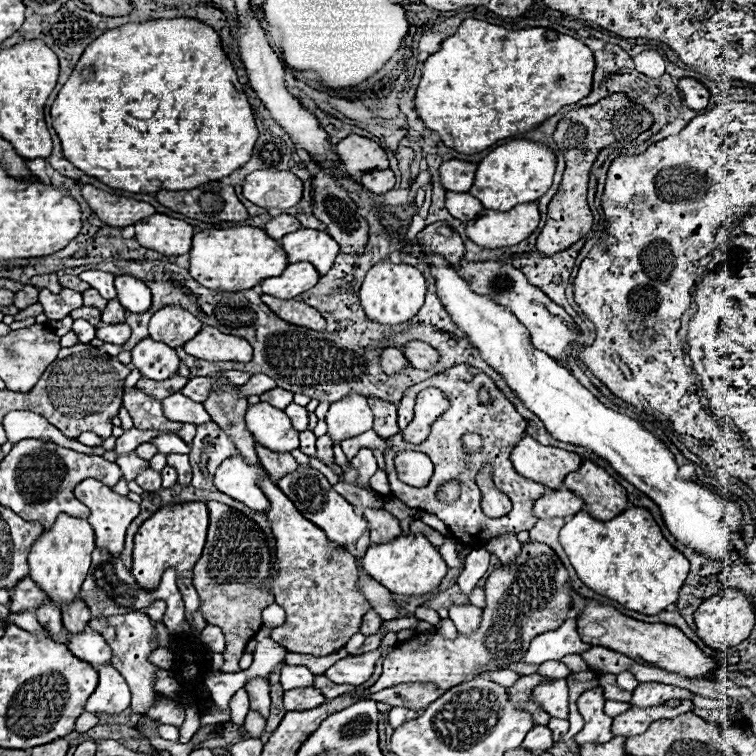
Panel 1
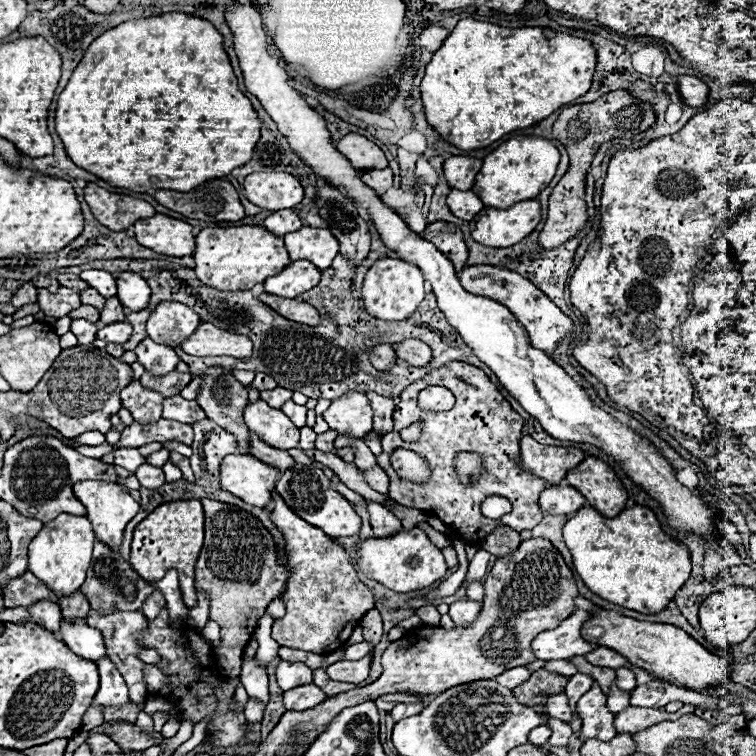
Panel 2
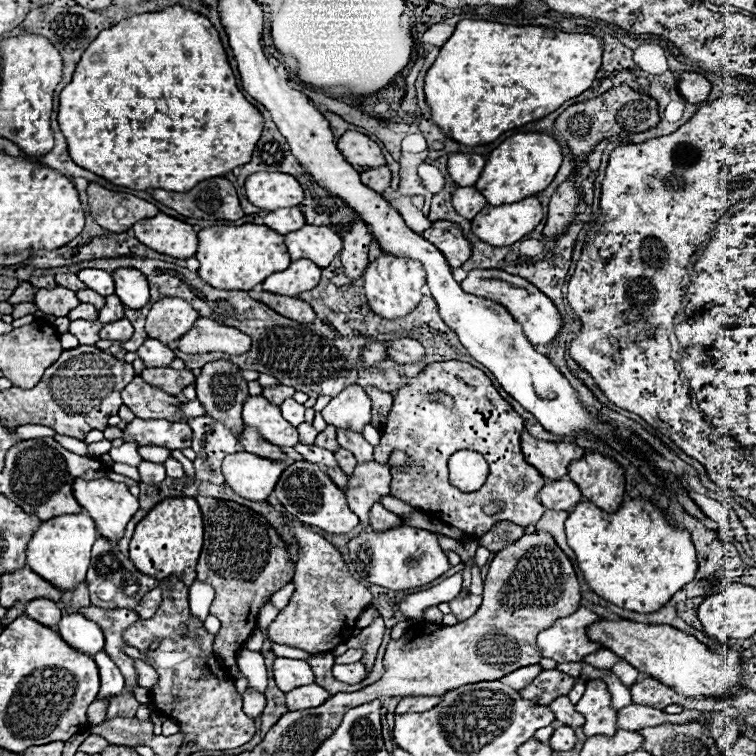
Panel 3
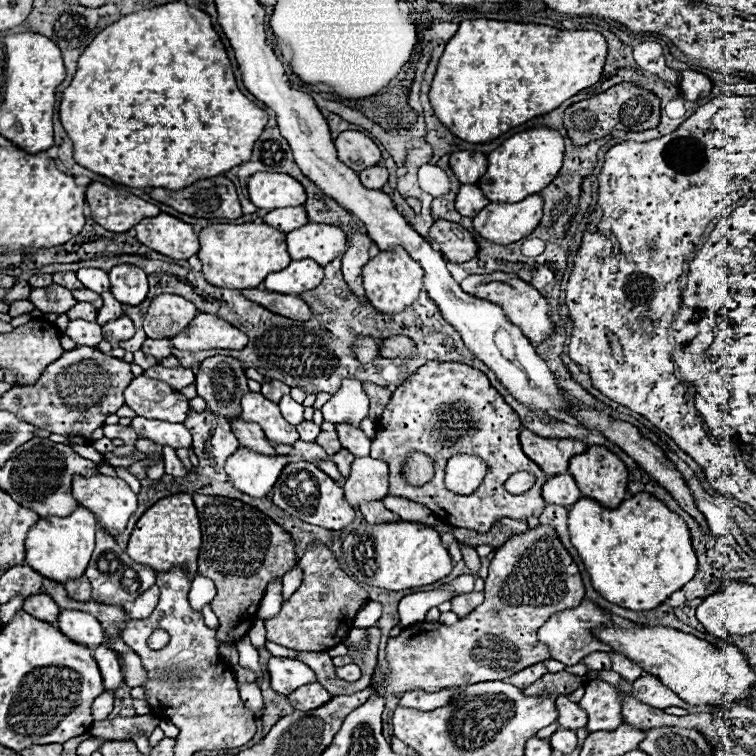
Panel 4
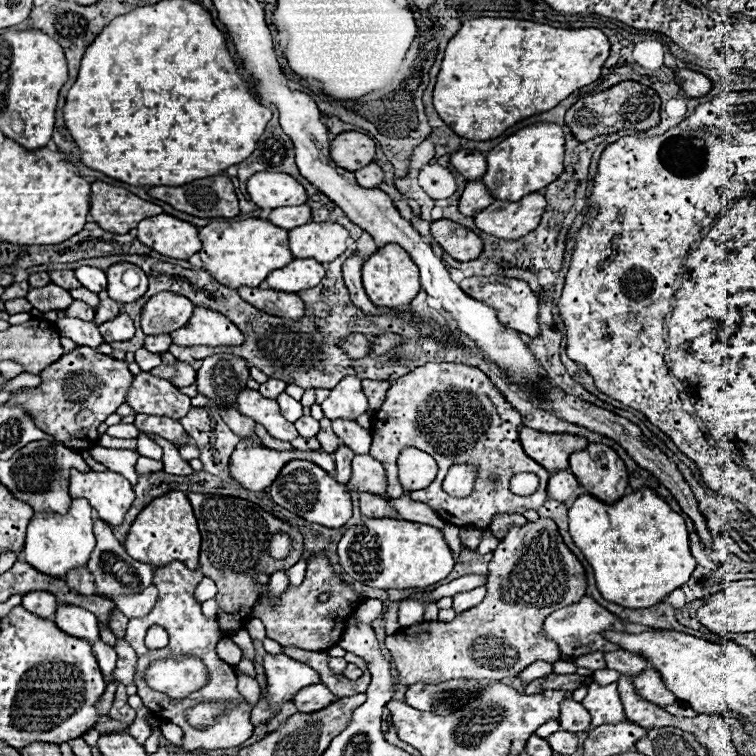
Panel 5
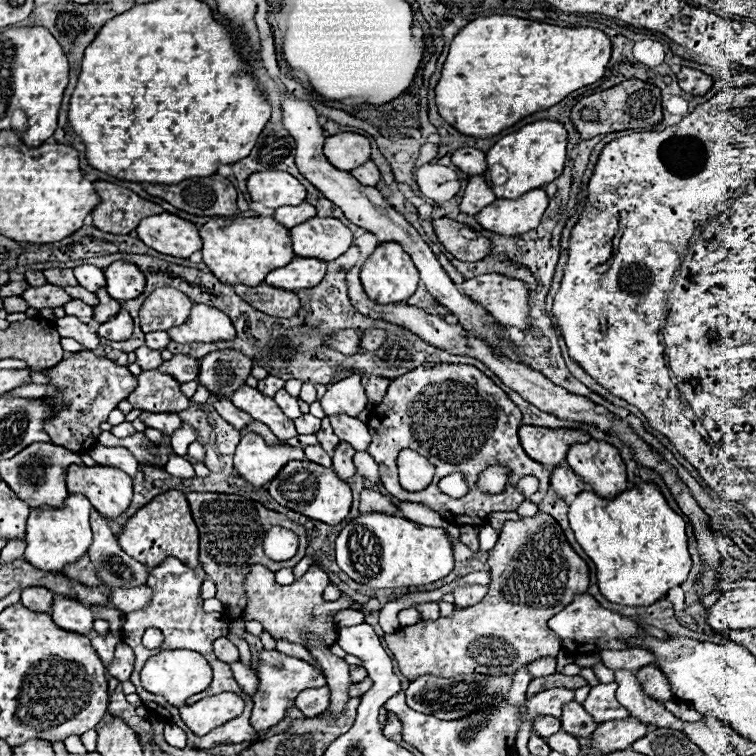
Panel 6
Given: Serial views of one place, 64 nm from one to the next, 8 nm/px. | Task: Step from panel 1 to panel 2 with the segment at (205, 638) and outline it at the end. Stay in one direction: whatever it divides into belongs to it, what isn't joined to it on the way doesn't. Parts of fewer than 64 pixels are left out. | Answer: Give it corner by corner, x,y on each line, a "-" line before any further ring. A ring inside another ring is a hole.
208,620
206,626
202,628
202,634
204,634
204,638
206,638
214,648
218,646
218,638
220,638
220,626
218,626
218,622

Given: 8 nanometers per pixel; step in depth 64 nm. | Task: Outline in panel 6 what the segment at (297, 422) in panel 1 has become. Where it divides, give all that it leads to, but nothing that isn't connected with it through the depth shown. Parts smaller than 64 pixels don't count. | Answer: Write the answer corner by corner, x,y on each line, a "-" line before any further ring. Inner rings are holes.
280,390
280,392
276,392
276,396
274,396
274,400
278,402
278,406
284,410
284,414
288,416
288,418
296,418
296,416
300,416
302,412
300,412
300,408
298,408
298,400
296,398
292,398
286,390

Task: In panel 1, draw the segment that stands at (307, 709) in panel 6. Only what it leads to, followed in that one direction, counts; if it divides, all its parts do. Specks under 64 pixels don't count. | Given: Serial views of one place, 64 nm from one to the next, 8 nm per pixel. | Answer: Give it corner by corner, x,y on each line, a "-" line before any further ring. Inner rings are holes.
308,686
308,688
294,688
294,690
286,690
284,692
284,708
292,710
292,708
316,708
316,704
324,704
326,698
320,694
320,690

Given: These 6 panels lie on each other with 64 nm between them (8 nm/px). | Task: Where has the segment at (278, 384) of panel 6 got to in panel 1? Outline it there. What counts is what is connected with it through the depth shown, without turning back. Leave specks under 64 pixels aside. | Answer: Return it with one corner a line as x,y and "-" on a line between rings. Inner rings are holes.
272,388
272,390
264,392
264,394
260,394
260,400
276,406
278,410
282,410
292,402
292,392
284,390
284,388

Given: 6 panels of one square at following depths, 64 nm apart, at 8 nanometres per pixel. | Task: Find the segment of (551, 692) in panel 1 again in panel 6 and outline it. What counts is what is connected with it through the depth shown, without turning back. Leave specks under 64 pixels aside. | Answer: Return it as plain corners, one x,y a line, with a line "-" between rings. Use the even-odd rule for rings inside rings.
572,702
566,704
562,708
562,730
576,736
576,738
590,738
592,732
598,728
598,724
592,720
592,716
588,716
588,712
584,712
582,704

